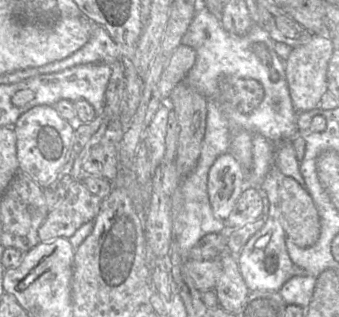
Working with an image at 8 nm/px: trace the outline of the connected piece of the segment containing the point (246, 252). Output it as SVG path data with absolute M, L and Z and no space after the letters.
M279 202L274 215L268 215L263 227L254 234L236 257L241 275L252 290L279 291L283 284L291 277L306 276L307 271L293 264L286 247L286 233L281 223Z

